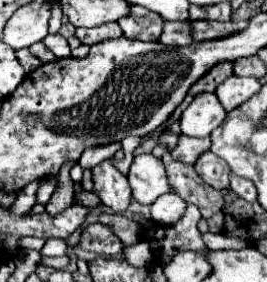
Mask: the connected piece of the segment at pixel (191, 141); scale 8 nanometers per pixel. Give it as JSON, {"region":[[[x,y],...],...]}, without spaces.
{"region":[[[181,135],[179,145],[171,151],[171,155],[175,155],[175,159],[179,159],[179,161],[183,161],[183,163],[195,165],[197,159],[199,159],[203,153],[207,153],[209,149],[211,149],[211,139],[209,139],[209,137],[195,139],[195,137]]]}

